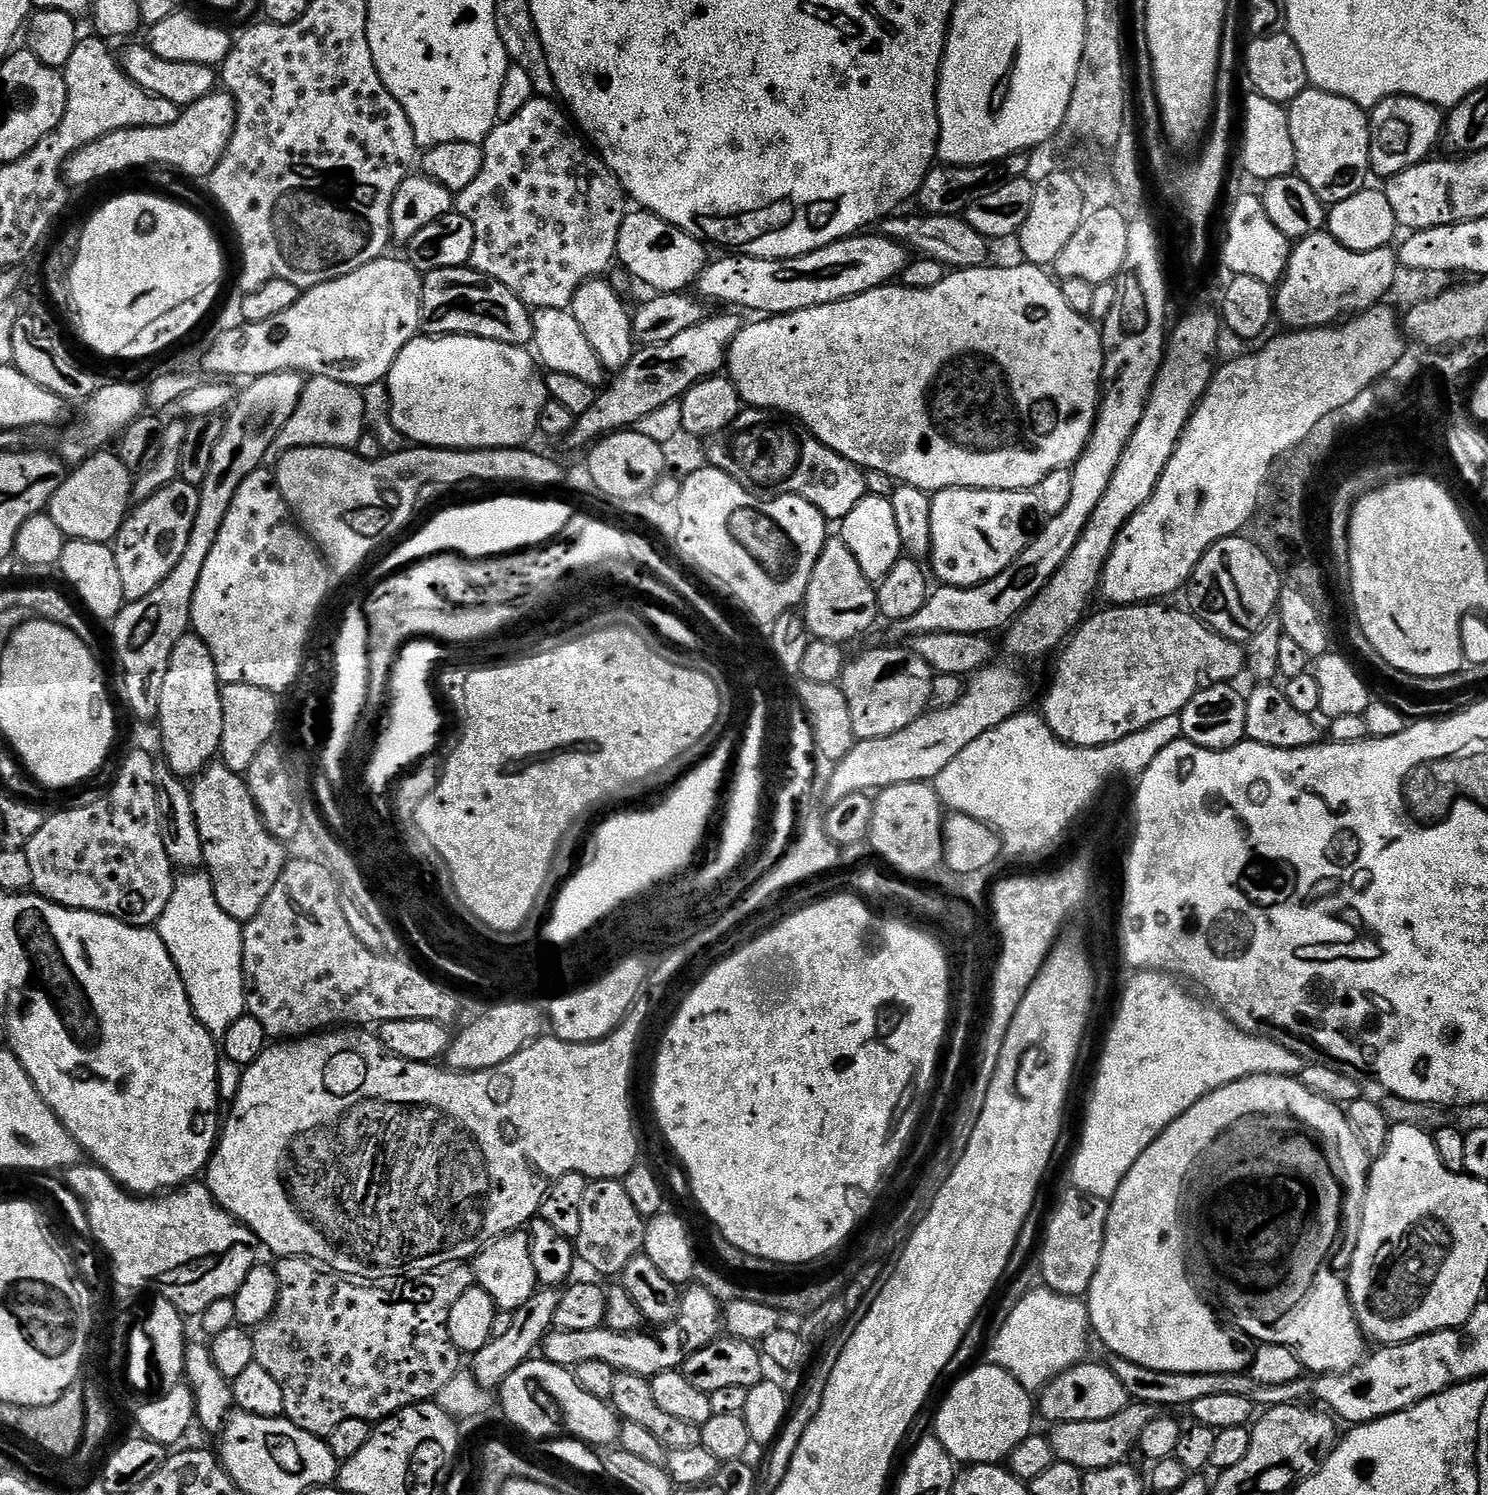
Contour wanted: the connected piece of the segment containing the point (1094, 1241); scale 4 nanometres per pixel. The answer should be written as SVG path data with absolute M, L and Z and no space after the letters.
M1071 1186L1065 1188L1060 1206L1048 1224L1042 1253L1038 1256L1042 1270L1040 1276L1045 1287L1056 1293L1081 1297L1087 1293L1101 1262L1109 1201Z

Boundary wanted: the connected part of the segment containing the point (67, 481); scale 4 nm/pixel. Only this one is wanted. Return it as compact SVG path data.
M105 450L75 465L65 475L64 481L48 503L46 514L69 540L108 544L115 541L124 521L128 519L133 500L133 473L126 470L115 451Z

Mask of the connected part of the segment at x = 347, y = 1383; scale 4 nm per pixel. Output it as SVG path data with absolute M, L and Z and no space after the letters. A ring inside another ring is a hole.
M286 1256L277 1259L274 1264L276 1277L278 1278L278 1302L271 1316L262 1324L255 1325L252 1332L254 1342L254 1358L256 1364L267 1370L278 1381L278 1387L282 1389L282 1406L284 1416L298 1426L298 1430L306 1430L315 1436L326 1438L334 1430L334 1426L346 1422L346 1418L362 1418L369 1422L386 1420L403 1408L409 1408L411 1404L423 1404L435 1401L436 1396L454 1378L454 1374L461 1371L462 1353L454 1346L450 1338L448 1323L450 1322L450 1310L454 1310L454 1302L466 1294L476 1284L476 1274L473 1265L468 1262L443 1264L432 1272L417 1272L415 1276L405 1276L395 1282L353 1282L331 1270L325 1270L315 1260L307 1260L305 1256Z

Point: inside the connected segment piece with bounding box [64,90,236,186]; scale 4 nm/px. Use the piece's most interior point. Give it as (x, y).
(194, 143)

